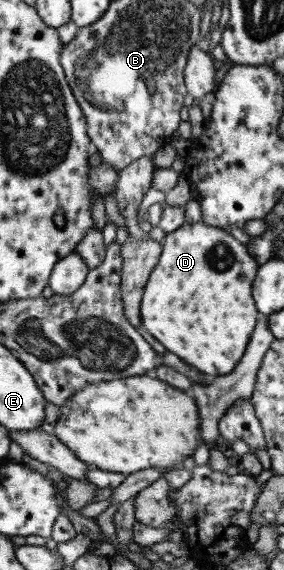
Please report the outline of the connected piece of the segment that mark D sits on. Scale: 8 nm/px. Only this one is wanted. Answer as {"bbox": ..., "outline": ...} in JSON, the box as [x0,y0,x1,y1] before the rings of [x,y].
{"bbox":[142,221,261,378],"outline":[[[205,221],[185,222],[177,231],[166,235],[163,242],[164,252],[149,278],[142,301],[143,327],[147,327],[147,331],[153,333],[171,353],[195,365],[199,371],[213,375],[212,378],[233,373],[241,357],[245,356],[261,317],[253,298],[253,286],[260,271],[257,257],[253,257],[247,246],[227,230]]]}

